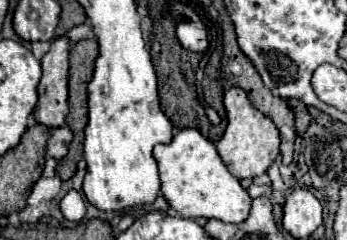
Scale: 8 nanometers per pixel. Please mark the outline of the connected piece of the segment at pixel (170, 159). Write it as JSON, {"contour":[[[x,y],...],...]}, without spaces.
{"contour":[[[180,129],[168,145],[156,145],[152,155],[154,155],[154,159],[158,163],[158,171],[160,171],[160,181],[162,181],[160,193],[168,201],[168,205],[176,213],[180,213],[182,217],[188,217],[188,219],[196,219],[196,217],[220,219],[224,223],[242,223],[248,217],[250,201],[252,201],[248,191],[240,185],[240,181],[234,175],[230,175],[230,171],[226,169],[226,165],[222,163],[220,155],[218,155],[214,143],[204,139],[198,129]]]}

